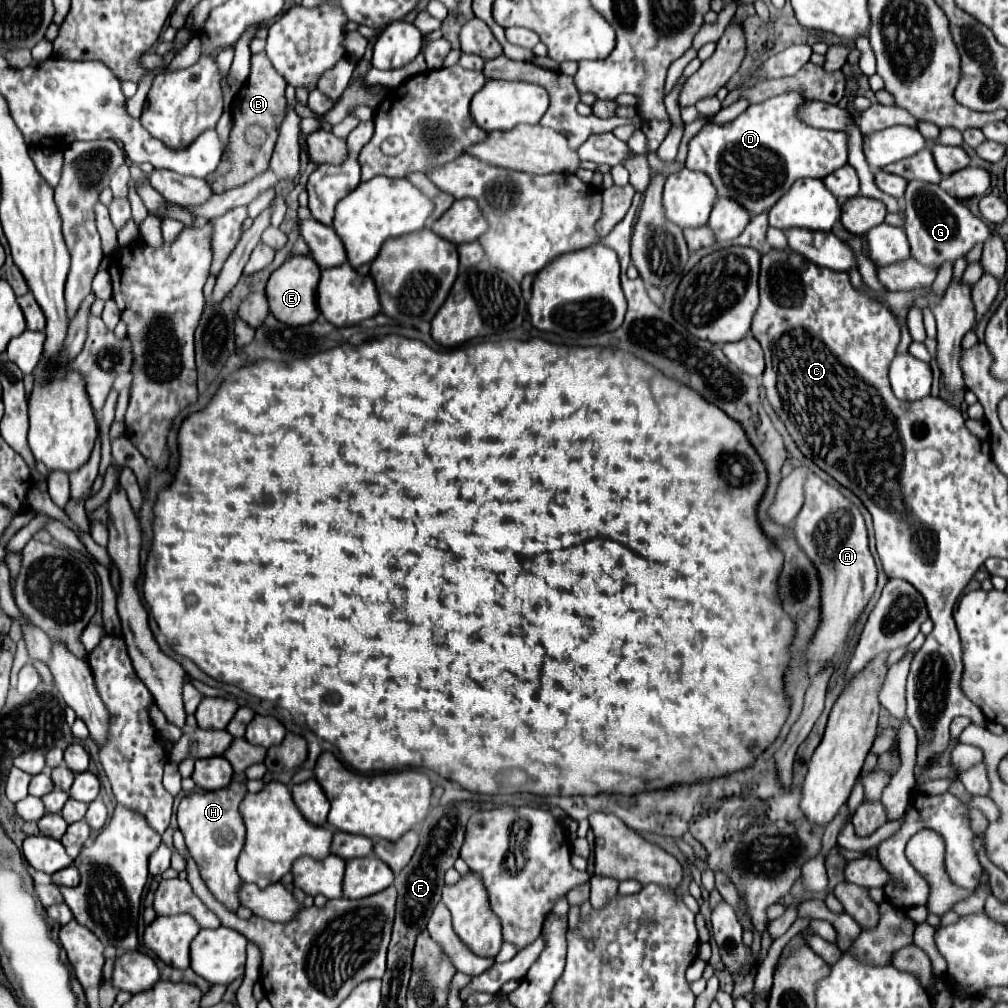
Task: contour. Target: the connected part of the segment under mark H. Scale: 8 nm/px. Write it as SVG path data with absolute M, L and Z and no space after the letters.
M231 782L225 790L191 792L181 800L177 808L179 830L183 832L185 844L199 866L201 878L205 880L213 896L229 910L237 910L241 906L239 890L243 886L243 880L237 874L235 864L245 846L245 824L243 816L239 814L239 802L245 798L245 794L245 784Z

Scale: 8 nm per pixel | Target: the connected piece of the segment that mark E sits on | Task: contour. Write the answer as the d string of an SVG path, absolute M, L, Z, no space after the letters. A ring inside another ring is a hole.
M291 256L287 258L269 278L267 282L267 298L269 298L269 310L275 314L275 318L281 318L281 322L287 322L289 326L301 326L311 324L319 318L319 308L315 304L315 292L319 286L321 268L311 256Z

